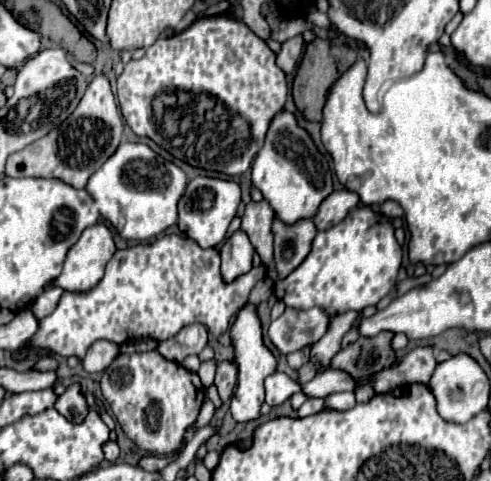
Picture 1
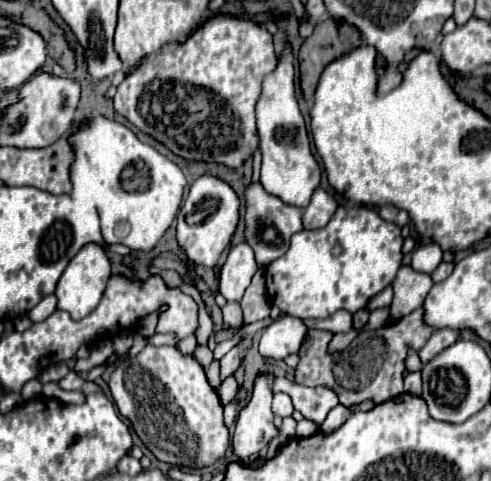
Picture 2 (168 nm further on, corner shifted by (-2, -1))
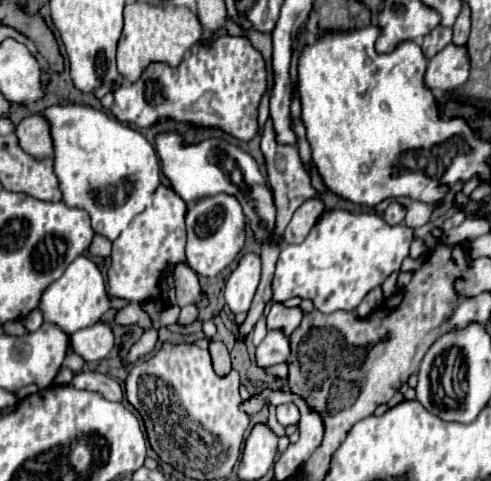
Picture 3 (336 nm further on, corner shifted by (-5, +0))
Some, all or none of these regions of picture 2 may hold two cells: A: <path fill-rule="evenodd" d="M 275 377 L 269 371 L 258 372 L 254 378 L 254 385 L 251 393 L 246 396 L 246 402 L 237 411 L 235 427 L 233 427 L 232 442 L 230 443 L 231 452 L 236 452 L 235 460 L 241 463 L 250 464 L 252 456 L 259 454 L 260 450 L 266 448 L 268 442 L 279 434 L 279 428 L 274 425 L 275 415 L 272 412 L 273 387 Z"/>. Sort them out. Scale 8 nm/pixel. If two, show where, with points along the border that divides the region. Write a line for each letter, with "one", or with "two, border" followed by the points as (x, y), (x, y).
A: one

